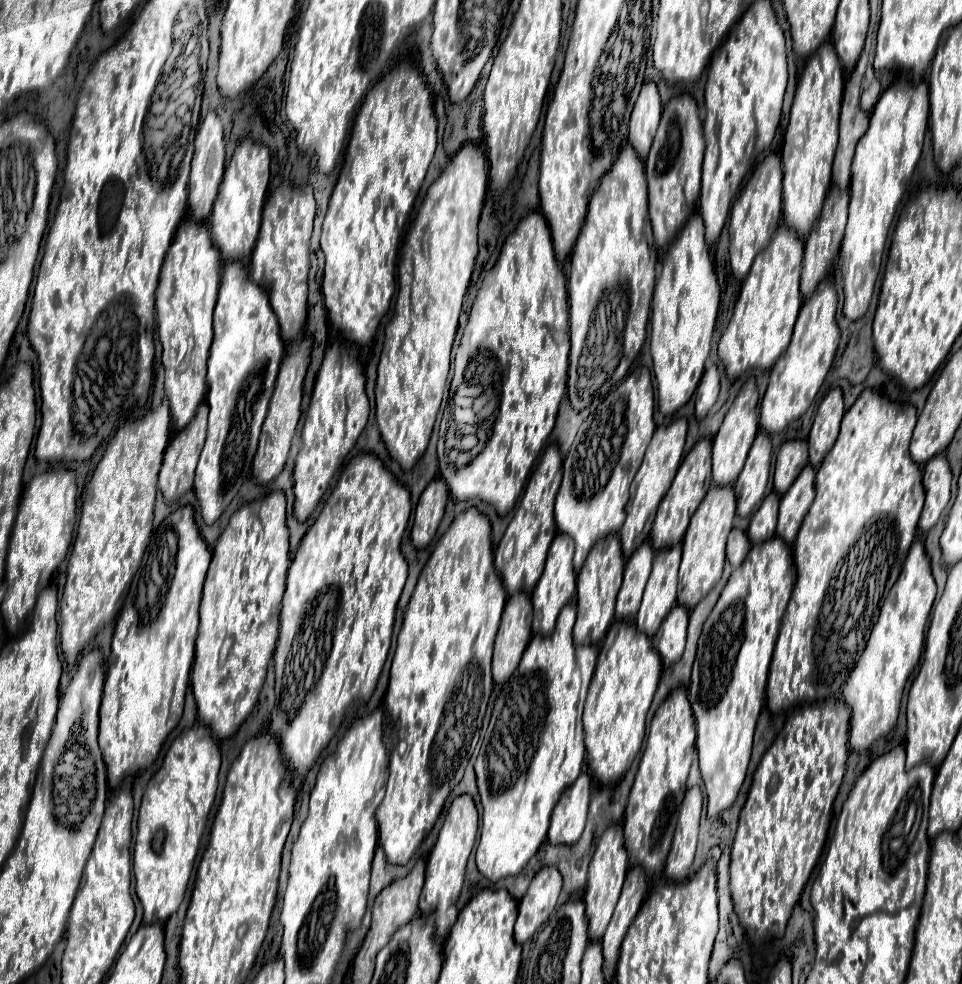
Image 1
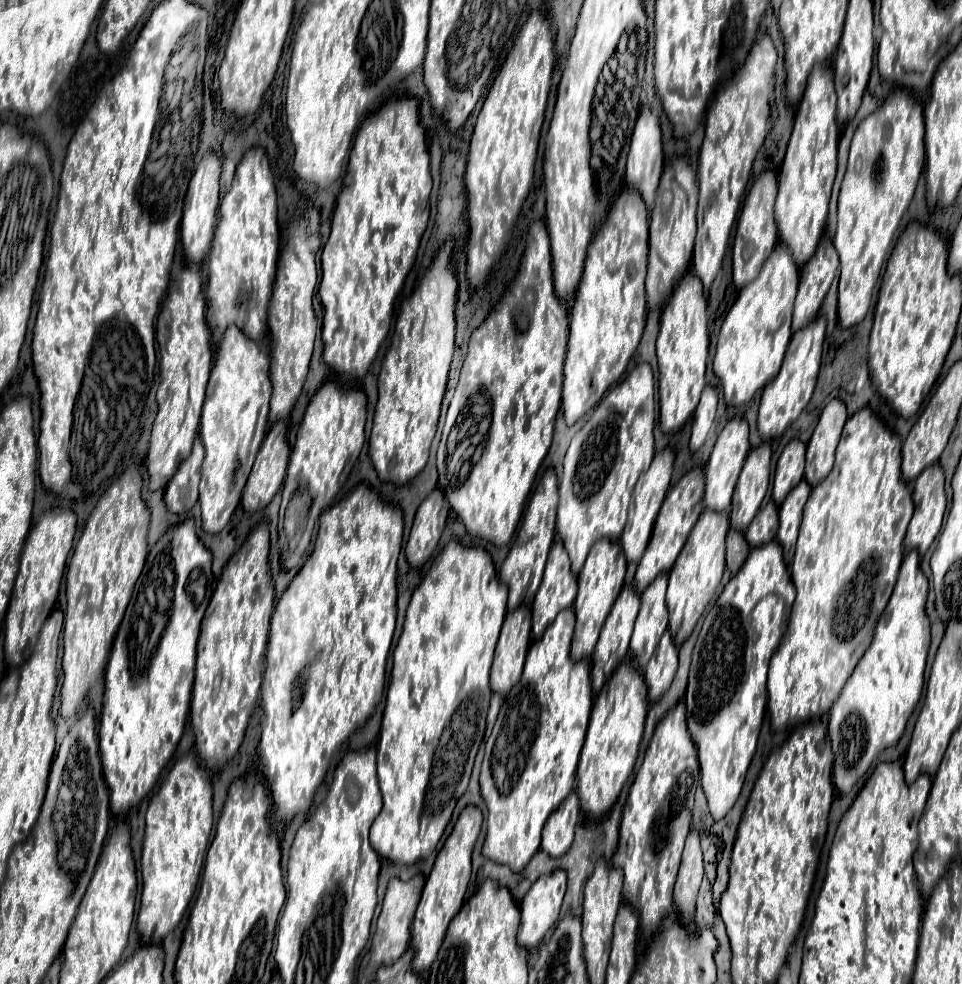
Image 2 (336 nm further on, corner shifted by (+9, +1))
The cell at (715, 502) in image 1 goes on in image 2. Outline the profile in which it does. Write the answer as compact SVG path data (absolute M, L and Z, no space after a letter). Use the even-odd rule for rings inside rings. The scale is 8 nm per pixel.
M705 511L695 523L695 531L691 531L675 567L669 573L669 589L667 589L667 607L669 607L669 631L677 647L685 643L685 639L693 633L699 617L705 607L713 599L723 571L725 571L725 537L729 529L729 515L717 511Z

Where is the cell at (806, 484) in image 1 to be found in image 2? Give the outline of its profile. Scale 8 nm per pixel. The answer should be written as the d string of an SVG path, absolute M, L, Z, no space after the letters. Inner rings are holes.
M807 481L799 483L799 487L795 487L795 491L791 491L791 495L787 495L785 503L779 509L777 541L783 545L783 557L785 557L787 565L793 561L793 555L795 555L795 543L797 543L797 535L799 535L801 515L803 515L803 507L809 499L809 493L811 493L811 485Z

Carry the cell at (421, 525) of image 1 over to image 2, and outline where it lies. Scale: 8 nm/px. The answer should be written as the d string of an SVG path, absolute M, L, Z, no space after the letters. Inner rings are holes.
M435 489L417 509L413 529L405 547L407 561L413 569L423 567L439 545L447 519L447 501L439 489Z

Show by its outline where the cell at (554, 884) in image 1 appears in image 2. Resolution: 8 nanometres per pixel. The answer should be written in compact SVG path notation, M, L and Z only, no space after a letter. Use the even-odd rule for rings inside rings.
M565 871L541 875L521 901L521 927L517 943L533 951L541 945L545 933L557 923L567 887Z

